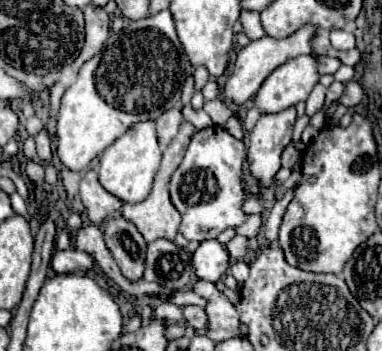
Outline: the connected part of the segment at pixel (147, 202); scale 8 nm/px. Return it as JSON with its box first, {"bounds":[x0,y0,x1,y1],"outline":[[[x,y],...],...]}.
{"bounds":[121,123,197,243],"outline":[[[183,123],[183,125],[181,125],[177,137],[175,137],[175,139],[171,141],[171,145],[163,151],[163,161],[161,161],[161,167],[159,167],[159,171],[157,171],[157,175],[155,175],[153,189],[151,189],[151,193],[147,195],[147,199],[143,199],[141,203],[125,203],[123,209],[121,209],[121,215],[139,229],[139,233],[145,237],[147,243],[151,243],[151,241],[155,241],[155,239],[159,239],[159,237],[173,241],[175,235],[177,235],[177,229],[179,229],[179,223],[181,223],[181,215],[179,215],[179,211],[175,209],[175,205],[171,203],[171,197],[169,197],[169,181],[171,181],[171,175],[175,173],[175,169],[179,167],[179,163],[181,163],[181,159],[183,159],[183,155],[185,155],[185,151],[187,151],[187,143],[191,141],[191,135],[193,135],[195,131],[197,131],[197,129],[195,129],[191,123]]]}

